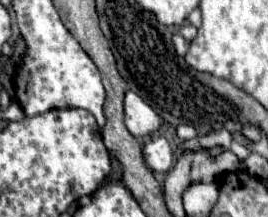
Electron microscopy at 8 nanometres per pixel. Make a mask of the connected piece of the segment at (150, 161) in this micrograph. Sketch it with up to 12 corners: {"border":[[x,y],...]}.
{"border":[[165,137],[145,143],[145,163],[157,173],[173,165],[173,149]]}

